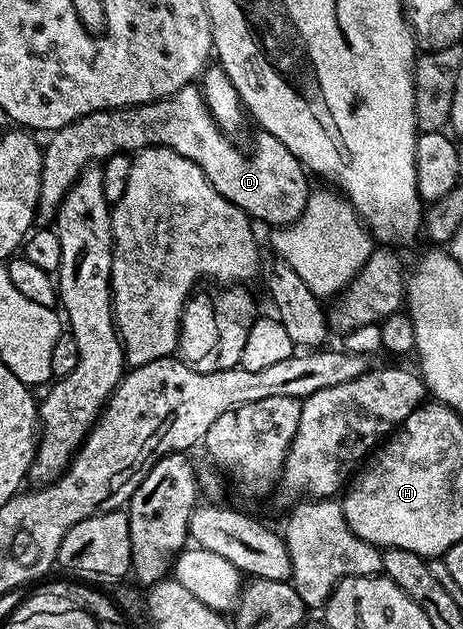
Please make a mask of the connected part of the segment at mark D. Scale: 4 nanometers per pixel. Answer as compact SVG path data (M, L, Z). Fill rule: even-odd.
M195 84L174 90L171 94L158 98L156 102L143 102L140 106L123 106L119 110L98 110L92 114L86 114L65 124L60 130L54 131L48 137L51 139L43 146L38 221L47 224L54 219L61 200L69 192L77 176L87 167L102 164L115 154L138 152L150 146L164 146L185 156L185 160L193 160L193 164L197 164L197 168L205 172L209 184L213 184L213 188L217 188L217 192L221 192L225 200L241 208L248 216L254 216L256 219L259 217L265 225L271 226L270 228L288 226L301 216L301 212L305 212L307 197L313 192L313 186L307 183L308 171L297 160L297 156L293 156L293 152L289 152L289 148L285 148L281 140L277 140L277 136L264 130L259 130L256 135L251 151L248 154L242 154L231 143L234 141L211 119L211 113L203 99L202 89Z

